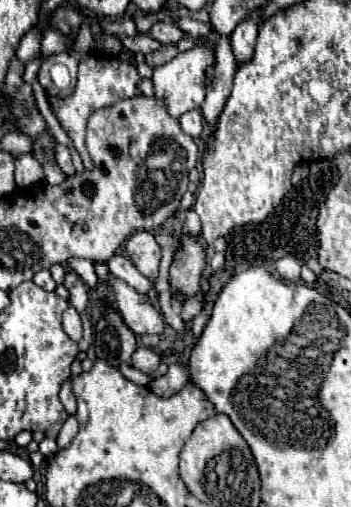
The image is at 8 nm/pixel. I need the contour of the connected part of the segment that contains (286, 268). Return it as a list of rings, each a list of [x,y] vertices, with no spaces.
[[[284,257],[276,261],[276,273],[280,279],[288,283],[298,283],[300,281],[300,263],[294,257]]]

